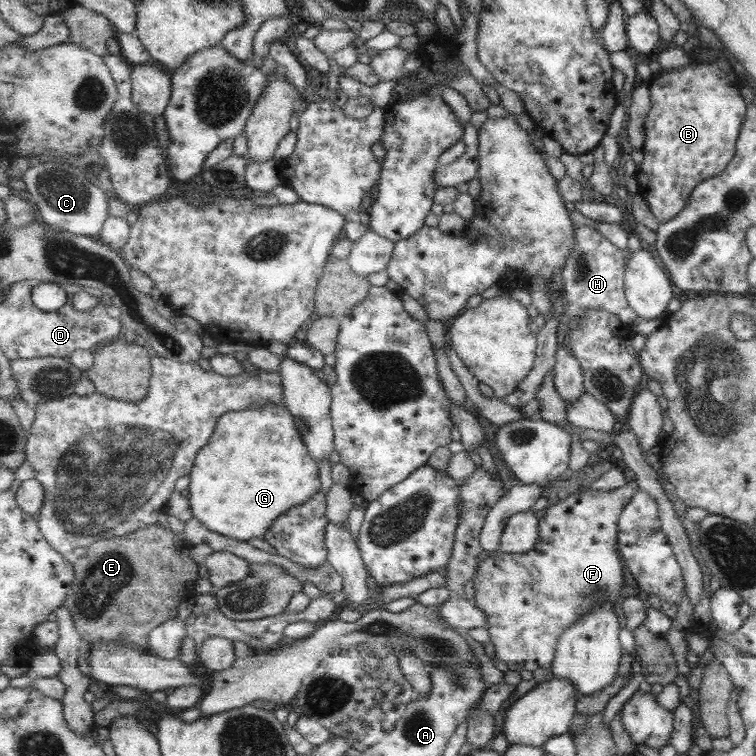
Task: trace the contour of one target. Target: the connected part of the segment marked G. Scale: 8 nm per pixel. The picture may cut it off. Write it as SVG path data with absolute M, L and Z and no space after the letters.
M257 403L247 410L232 411L219 418L212 440L197 455L196 465L190 475L188 497L193 516L209 530L249 542L251 538L265 538L282 514L307 502L320 488L319 464L309 454L292 412L283 403Z

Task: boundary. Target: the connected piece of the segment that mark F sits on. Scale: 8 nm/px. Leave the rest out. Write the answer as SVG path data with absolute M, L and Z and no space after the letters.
M629 481L627 485L610 491L579 490L577 493L569 494L566 499L560 500L555 504L550 504L545 510L545 515L540 518L540 540L537 541L536 548L528 550L526 553L506 553L497 551L491 556L483 556L477 568L476 580L474 581L475 597L473 601L476 606L483 610L487 615L488 621L484 628L489 632L490 642L495 646L496 658L503 660L510 670L529 670L535 672L539 668L552 668L557 652L557 645L561 635L573 624L582 620L583 615L597 609L602 602L621 602L619 599L623 588L625 588L625 578L623 578L623 562L619 558L620 516L630 498L633 498L641 487L635 481Z

